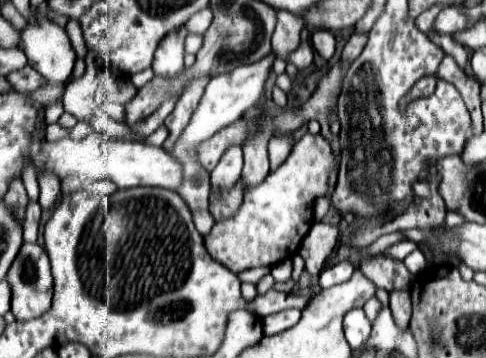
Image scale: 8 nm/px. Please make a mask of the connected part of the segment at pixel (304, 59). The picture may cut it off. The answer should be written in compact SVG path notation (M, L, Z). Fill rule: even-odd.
M302 42L294 52L288 54L286 62L294 64L296 68L302 70L302 68L308 68L308 66L312 64L312 58L314 58L314 50L312 50L312 54L310 54L310 42Z

